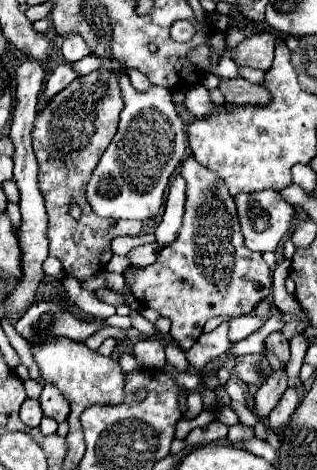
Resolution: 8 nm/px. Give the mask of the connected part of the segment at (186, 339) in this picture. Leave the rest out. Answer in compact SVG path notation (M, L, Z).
M193 156L185 158L181 164L181 176L187 182L187 200L185 200L185 214L179 236L165 248L159 250L157 260L151 266L129 266L125 274L131 274L131 290L133 296L147 308L153 308L161 316L173 322L173 330L169 332L171 338L179 344L181 350L189 350L195 340L201 336L205 322L211 316L245 316L251 314L253 308L269 296L271 292L271 270L265 264L261 252L253 252L245 246L235 198L229 194L225 182L219 178L217 172L201 166Z

